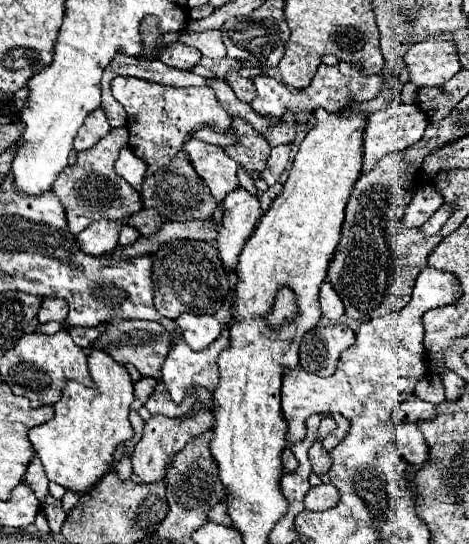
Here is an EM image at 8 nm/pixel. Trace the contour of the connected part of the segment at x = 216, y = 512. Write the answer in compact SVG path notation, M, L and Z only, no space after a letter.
M218 502L216 506L212 506L212 508L208 510L208 520L214 520L214 522L218 522L218 524L230 526L232 522L230 522L230 516L228 516L228 512L226 512L226 502Z

